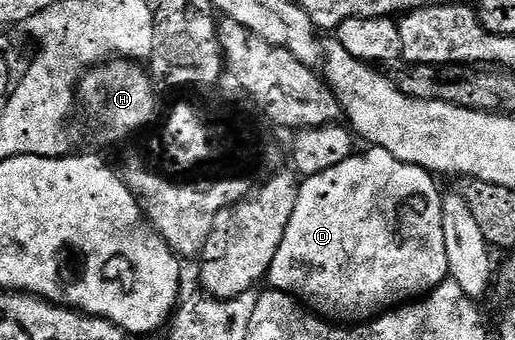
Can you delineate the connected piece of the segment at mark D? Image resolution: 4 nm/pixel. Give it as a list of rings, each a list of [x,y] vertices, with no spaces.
[[[376,148],[366,149],[366,154],[354,153],[352,158],[343,160],[343,164],[335,164],[335,168],[327,168],[327,172],[319,172],[315,176],[305,178],[300,183],[298,203],[287,224],[286,235],[271,261],[267,282],[272,289],[282,290],[284,294],[291,294],[300,300],[312,313],[334,324],[364,324],[382,314],[400,308],[422,296],[430,294],[433,289],[450,277],[447,260],[447,245],[443,232],[443,202],[442,191],[437,191],[434,175],[430,171],[412,166],[406,162],[400,162],[391,152]]]

